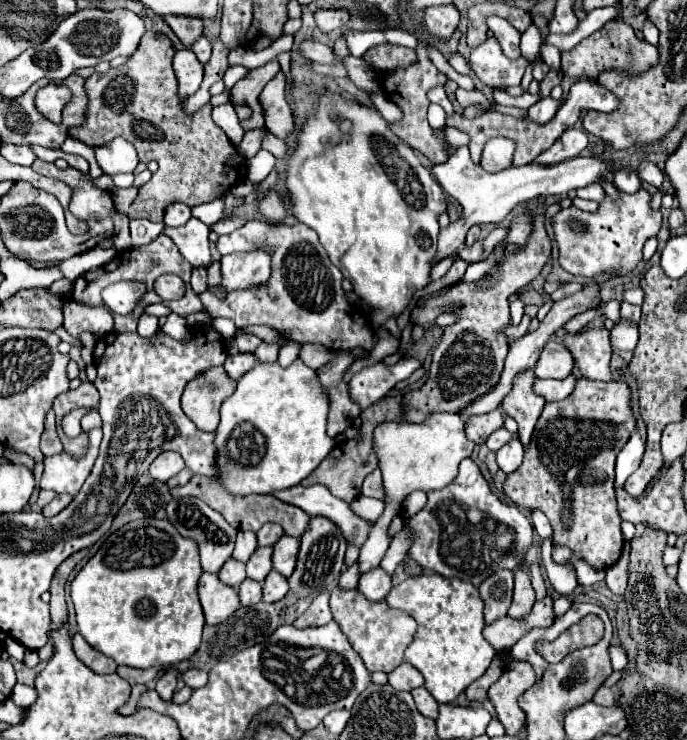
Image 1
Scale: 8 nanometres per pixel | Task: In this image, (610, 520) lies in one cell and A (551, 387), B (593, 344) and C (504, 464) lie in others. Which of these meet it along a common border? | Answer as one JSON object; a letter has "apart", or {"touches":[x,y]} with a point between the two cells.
{"A":{"touches":[566,397]},"B":{"touches":[597,380]},"C":{"touches":[520,463]}}

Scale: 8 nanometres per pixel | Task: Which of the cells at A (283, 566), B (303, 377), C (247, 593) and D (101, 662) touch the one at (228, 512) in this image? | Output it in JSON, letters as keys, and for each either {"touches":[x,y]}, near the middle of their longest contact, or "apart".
{"A":{"touches":[291,536]},"B":{"touches":[239,493]},"C":"apart","D":"apart"}

